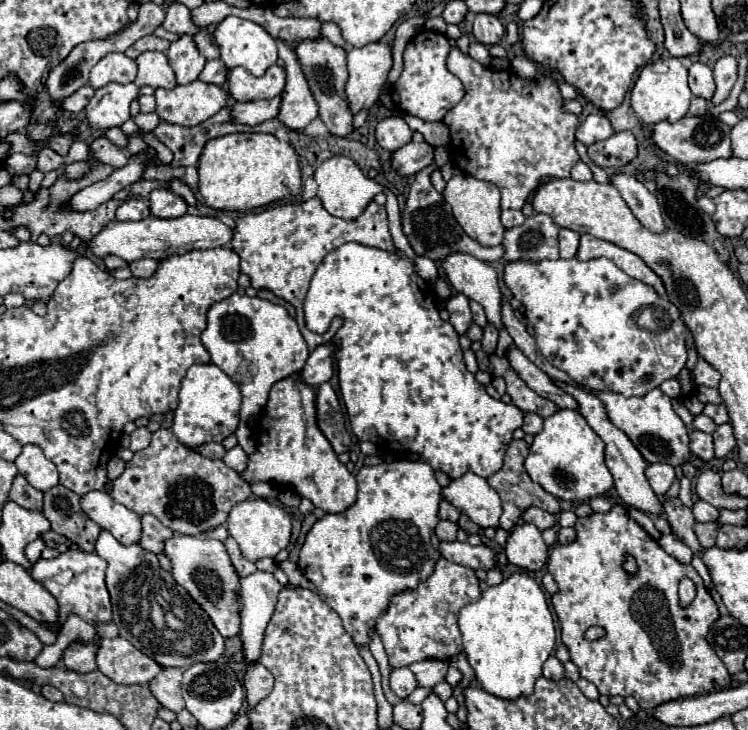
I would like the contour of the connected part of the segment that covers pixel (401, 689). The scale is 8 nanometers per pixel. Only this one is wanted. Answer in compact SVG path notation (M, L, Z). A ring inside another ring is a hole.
M392 668L390 670L390 690L396 696L408 696L416 688L416 678L410 672L410 668Z

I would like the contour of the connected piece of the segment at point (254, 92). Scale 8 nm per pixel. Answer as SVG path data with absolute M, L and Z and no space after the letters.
M270 66L260 78L254 78L246 68L234 68L228 72L228 92L236 102L274 98L284 90L284 84L286 70L280 66Z

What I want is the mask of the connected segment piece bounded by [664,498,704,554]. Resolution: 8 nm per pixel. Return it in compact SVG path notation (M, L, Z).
M668 498L664 502L664 514L666 514L666 520L672 528L672 532L694 552L694 554L700 554L704 548L700 546L696 534L694 534L694 516L692 516L692 510L686 508L678 498Z

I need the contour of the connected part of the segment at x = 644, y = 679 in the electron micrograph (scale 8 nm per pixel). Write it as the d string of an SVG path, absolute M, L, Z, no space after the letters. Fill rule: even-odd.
M620 504L612 506L612 510L606 514L590 514L586 518L578 518L576 532L578 536L574 542L564 546L556 544L552 548L548 558L548 572L558 584L558 592L552 594L552 606L560 620L562 642L570 650L572 662L578 666L580 676L590 680L604 696L634 696L644 710L654 710L662 702L728 688L732 676L706 642L706 632L720 616L718 606L692 564L680 564L674 556L664 552L642 526L626 516L624 506ZM626 556L636 560L638 568L634 576L622 568ZM682 578L694 578L696 584L696 598L688 608L678 606L678 582ZM596 624L606 628L606 636L590 642L584 638L584 632ZM654 644L662 644L662 658Z

